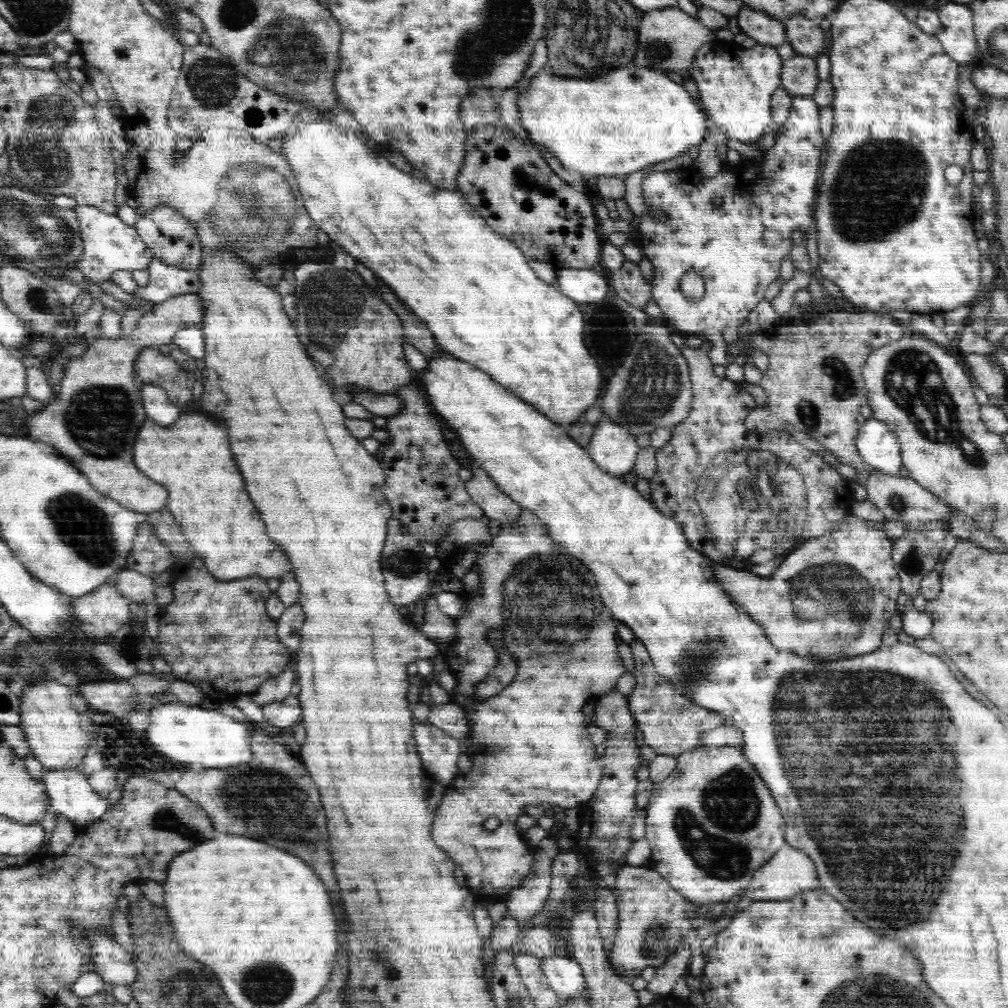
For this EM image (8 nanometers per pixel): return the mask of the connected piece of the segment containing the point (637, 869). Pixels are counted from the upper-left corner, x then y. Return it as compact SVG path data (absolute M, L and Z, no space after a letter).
M627 864L616 872L615 880L616 887L613 893L620 913L620 922L616 943L607 956L612 969L628 982L640 976L647 966L656 968L662 966L675 948L681 945L682 940L693 938L695 930L690 918L694 918L696 914L700 916L701 908L710 911L707 920L712 922L720 916L726 916L724 914L724 908L728 908L726 901L716 905L694 905L673 889L654 867Z

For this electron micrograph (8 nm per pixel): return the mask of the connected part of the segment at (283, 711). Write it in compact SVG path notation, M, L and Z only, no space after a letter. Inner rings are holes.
M291 695L280 701L261 706L264 721L277 728L290 730L301 723L303 711L297 696Z

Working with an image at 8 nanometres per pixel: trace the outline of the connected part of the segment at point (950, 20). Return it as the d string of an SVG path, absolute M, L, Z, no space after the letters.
M946 2L944 8L938 10L940 17L940 30L936 35L942 43L944 50L958 63L975 62L977 50L976 35L973 27L973 14L968 4Z

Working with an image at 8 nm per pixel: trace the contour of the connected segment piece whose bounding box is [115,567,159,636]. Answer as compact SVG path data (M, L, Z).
M125 567L116 574L116 588L120 594L136 604L146 604L145 622L151 636L158 632L158 602L154 595L154 579Z

